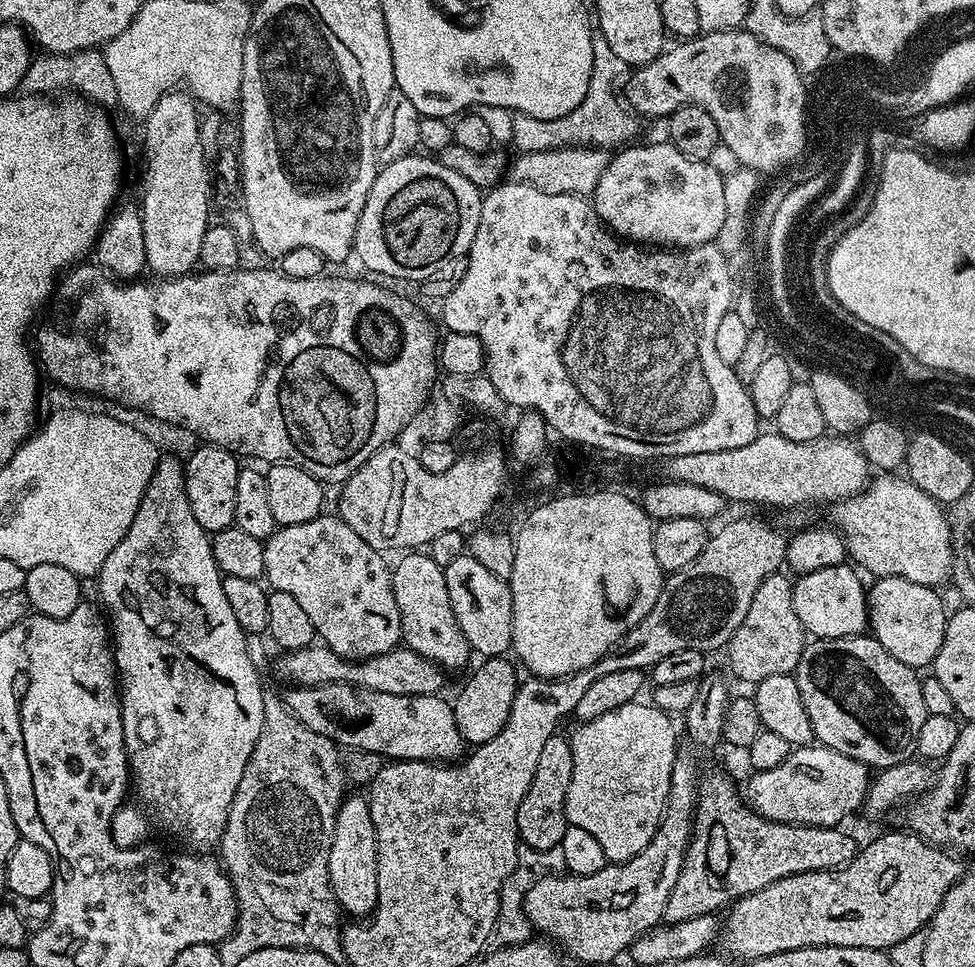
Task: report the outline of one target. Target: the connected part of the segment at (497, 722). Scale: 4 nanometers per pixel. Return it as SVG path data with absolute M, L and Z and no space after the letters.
M504 656L481 659L481 664L469 674L468 681L461 686L456 700L451 701L454 722L458 722L458 734L462 734L465 745L479 746L490 742L490 738L494 738L494 734L498 734L498 730L506 726L506 718L510 718L510 706L514 706L518 691L517 665L509 660Z

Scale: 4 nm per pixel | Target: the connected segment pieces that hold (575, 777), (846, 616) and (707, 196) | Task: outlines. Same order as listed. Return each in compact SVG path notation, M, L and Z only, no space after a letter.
M651 703L623 704L593 720L577 723L570 733L574 754L574 774L570 774L570 790L566 790L566 818L569 825L594 834L609 862L621 864L634 854L646 850L650 838L658 830L672 785L672 771L678 755L673 717Z
M847 563L826 566L826 570L814 570L814 574L795 577L792 585L794 614L798 614L798 622L802 622L809 637L833 640L861 635L868 628L866 584L860 581L861 573L855 567L848 567Z
M641 142L637 148L632 146L624 146L615 153L608 161L606 170L602 174L602 178L598 178L598 186L592 193L590 200L596 209L596 213L600 215L600 220L615 235L623 238L625 241L631 242L637 246L655 246L660 250L687 250L689 248L697 248L703 244L711 244L715 241L718 230L722 230L722 218L726 218L726 194L724 193L724 176L718 170L714 170L714 166L710 166L707 160L695 160L694 158L686 158L686 154L682 154L673 144L650 144Z

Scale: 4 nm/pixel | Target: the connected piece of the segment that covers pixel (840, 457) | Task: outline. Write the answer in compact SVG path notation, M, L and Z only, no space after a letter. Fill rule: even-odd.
M775 430L765 431L763 434L754 438L750 446L738 446L738 450L714 450L706 454L678 454L677 456L667 457L663 461L663 475L674 482L690 482L690 486L703 486L706 490L714 490L724 496L725 501L732 502L737 500L740 504L769 504L772 508L800 508L803 504L825 504L831 506L840 503L841 500L857 496L859 492L864 491L870 483L870 465L868 459L862 454L859 443L855 439L849 438L844 434L825 434L819 436L814 442L790 442L790 438L782 438L780 433Z

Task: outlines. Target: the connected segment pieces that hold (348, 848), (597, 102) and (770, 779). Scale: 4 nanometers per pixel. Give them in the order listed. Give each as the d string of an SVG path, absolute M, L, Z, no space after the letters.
M345 795L340 801L334 822L334 838L330 842L328 877L332 897L340 905L341 913L352 918L367 918L372 915L378 902L378 846L374 818L370 818L370 806L363 795Z
M599 30L593 31L594 66L590 86L586 90L586 98L570 114L553 120L535 120L521 112L515 113L512 119L512 136L516 139L520 152L541 152L547 148L567 148L569 146L591 146L605 150L615 149L625 145L632 135L639 130L637 113L616 93L616 84L612 80L623 81L626 76L626 66L614 50L610 50L610 42Z
M796 746L778 766L751 773L742 792L753 812L779 824L809 824L819 828L843 825L851 812L860 812L868 797L870 770L838 750L823 746Z

